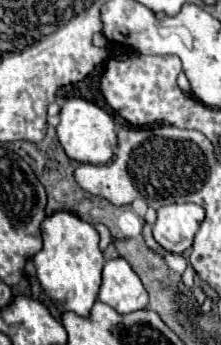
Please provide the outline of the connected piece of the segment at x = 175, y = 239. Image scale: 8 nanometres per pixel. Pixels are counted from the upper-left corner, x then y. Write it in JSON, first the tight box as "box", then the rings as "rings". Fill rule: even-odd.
{"box":[154,204,204,254],"rings":[[[168,204],[158,210],[154,226],[154,240],[174,252],[182,254],[192,246],[194,234],[204,220],[204,208],[198,204]]]}

